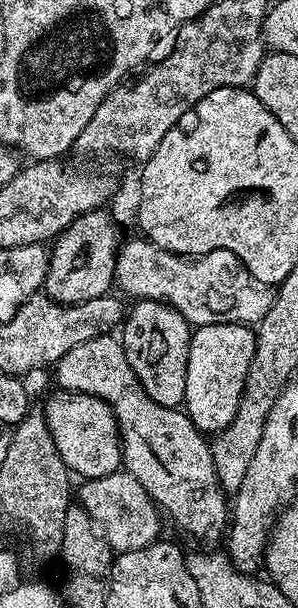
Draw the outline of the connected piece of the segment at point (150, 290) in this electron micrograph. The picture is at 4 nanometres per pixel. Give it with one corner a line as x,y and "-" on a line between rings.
145,237
130,239
118,249
118,266
116,268
116,287
119,292
127,291
135,300
155,299
169,307
177,309
194,327
203,327
213,323
261,324
262,318
272,309
276,302
276,291
269,283
262,283
250,275
249,269
242,264
240,257
228,249
216,249
206,255
178,255
175,251
166,251
157,247

